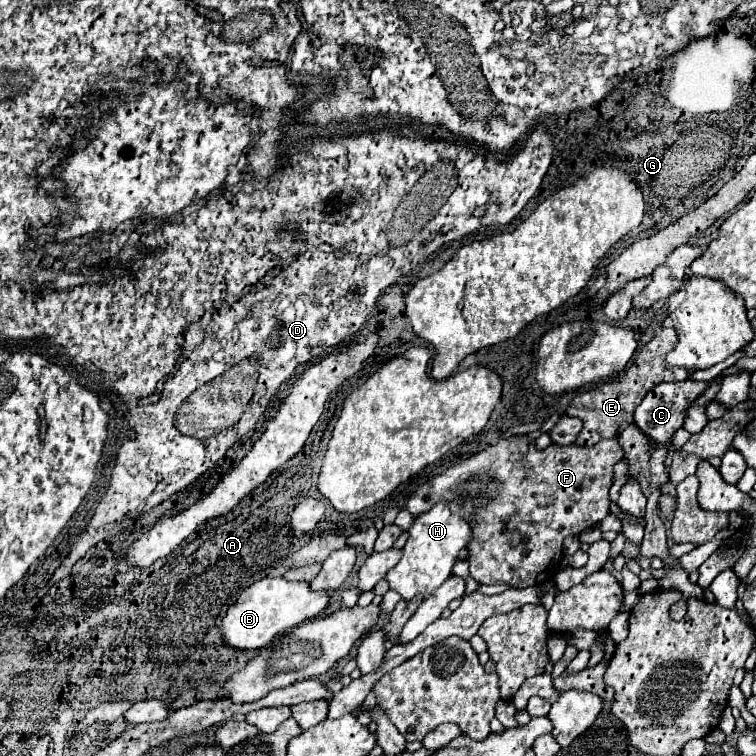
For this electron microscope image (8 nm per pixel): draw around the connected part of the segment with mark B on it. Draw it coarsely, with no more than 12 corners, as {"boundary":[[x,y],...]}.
{"boundary":[[264,577],[222,619],[226,647],[260,649],[324,613],[326,591]]}

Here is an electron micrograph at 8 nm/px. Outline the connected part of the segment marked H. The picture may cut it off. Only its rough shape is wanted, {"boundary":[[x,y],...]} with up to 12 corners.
{"boundary":[[448,503],[416,515],[386,573],[402,599],[452,575],[470,525]]}

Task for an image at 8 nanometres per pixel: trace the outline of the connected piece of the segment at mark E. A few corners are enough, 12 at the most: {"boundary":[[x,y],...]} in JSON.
{"boundary":[[658,331],[616,379],[580,391],[566,415],[582,419],[574,445],[618,437],[654,383],[684,381],[666,367],[678,343]]}

